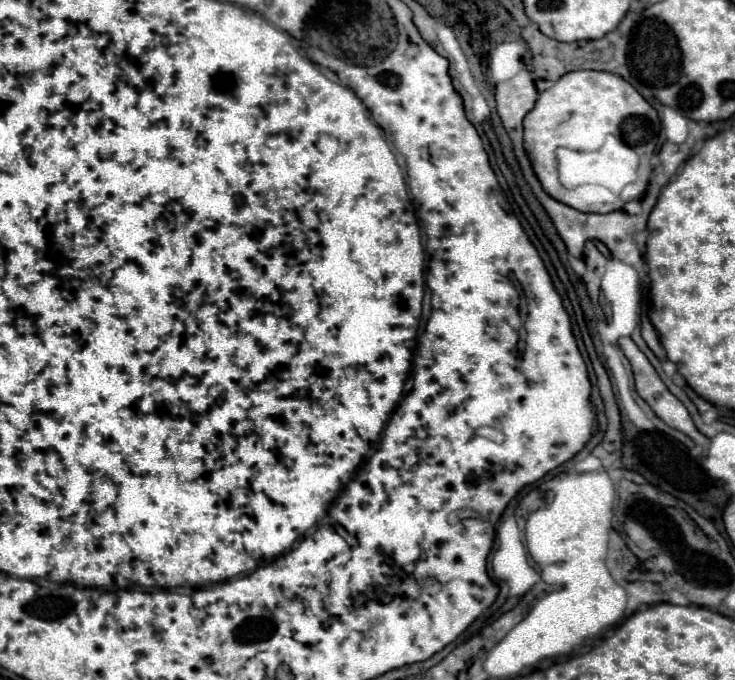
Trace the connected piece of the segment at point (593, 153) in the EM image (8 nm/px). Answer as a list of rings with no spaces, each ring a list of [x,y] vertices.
[[[572,71],[556,82],[537,81],[536,87],[539,92],[536,107],[524,117],[524,147],[532,161],[532,169],[542,183],[542,189],[556,201],[584,213],[610,213],[622,209],[622,205],[628,201],[641,199],[649,184],[652,155],[646,157],[646,153],[640,153],[638,145],[630,146],[627,143],[634,135],[642,135],[644,139],[650,137],[652,143],[656,143],[660,121],[658,113],[648,105],[648,101],[628,81],[604,71]]]

